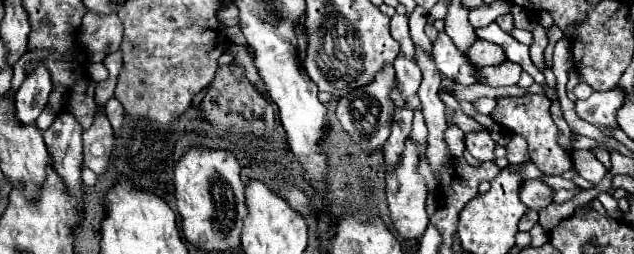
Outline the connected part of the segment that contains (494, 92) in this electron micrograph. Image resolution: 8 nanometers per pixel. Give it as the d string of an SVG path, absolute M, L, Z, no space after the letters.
M445 78L441 82L441 87L450 87L452 89L452 96L458 101L475 102L481 97L499 98L499 97L514 97L527 94L527 89L517 85L492 88L484 84L475 83L470 86L463 86Z

